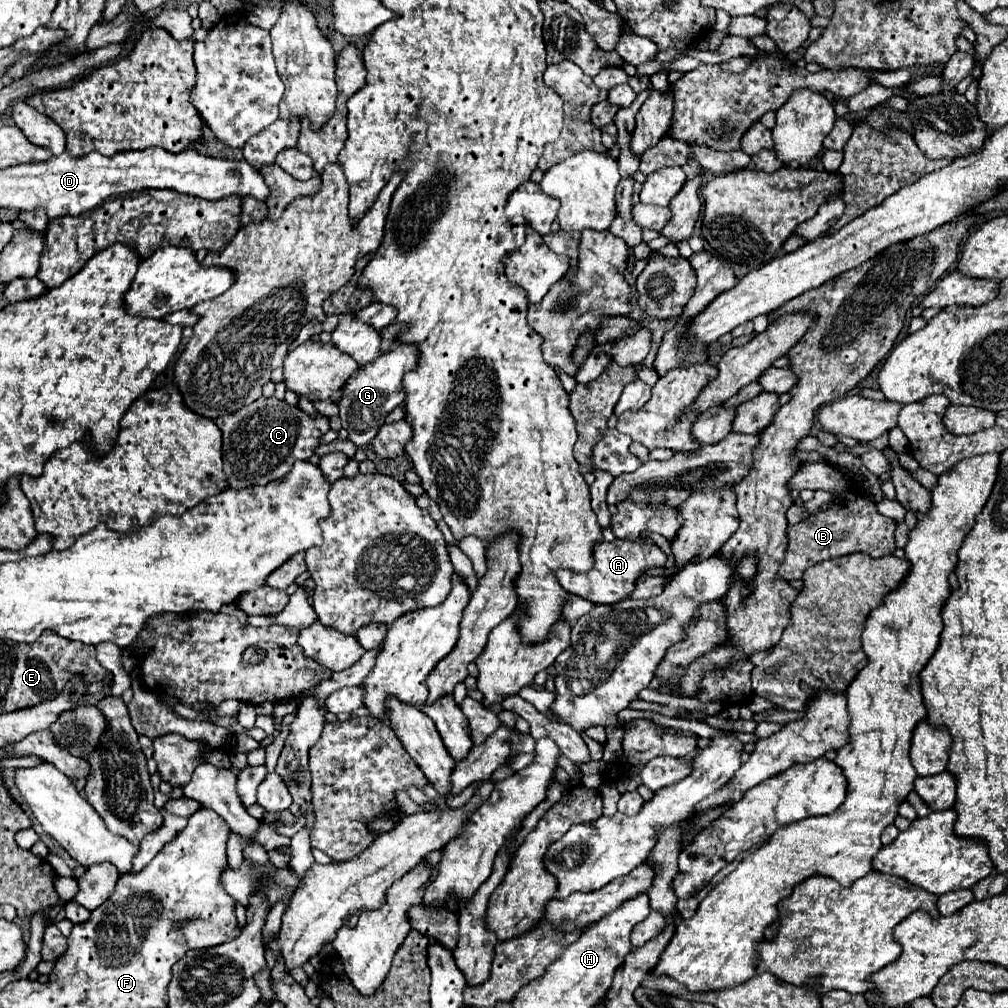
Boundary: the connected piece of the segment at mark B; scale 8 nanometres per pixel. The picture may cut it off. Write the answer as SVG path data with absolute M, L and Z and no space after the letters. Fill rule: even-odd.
M851 483L851 489L835 493L831 505L825 511L809 515L797 525L789 525L787 529L789 545L779 573L787 581L793 581L793 579L801 579L807 567L841 555L851 555L851 553L867 553L871 557L891 555L895 551L893 533L895 533L895 521L881 515L875 503L865 493L857 491L857 487Z

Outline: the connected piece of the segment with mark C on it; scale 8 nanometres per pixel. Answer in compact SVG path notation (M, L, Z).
M259 397L253 405L245 405L237 413L229 413L229 417L219 417L217 427L223 433L223 471L227 475L227 487L243 489L273 483L289 473L295 461L309 461L315 455L315 449L321 445L321 435L329 431L329 417L325 415L309 415L299 405L289 405L283 399L275 397Z

